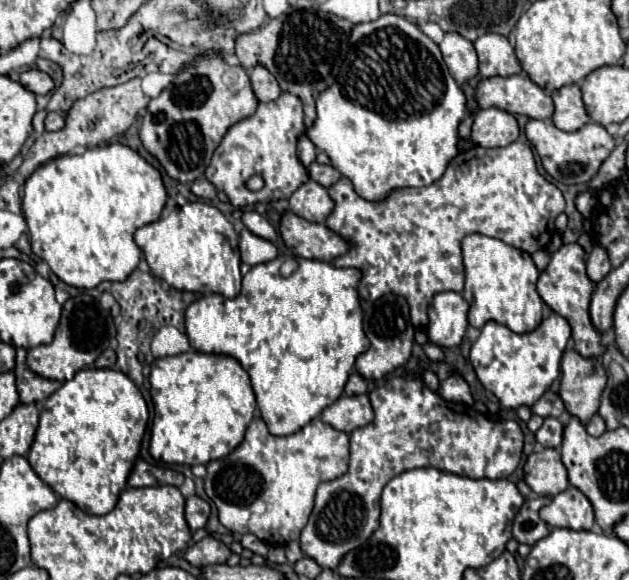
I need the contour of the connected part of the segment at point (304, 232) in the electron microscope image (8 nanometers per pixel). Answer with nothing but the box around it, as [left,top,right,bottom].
[280,212,350,262]

